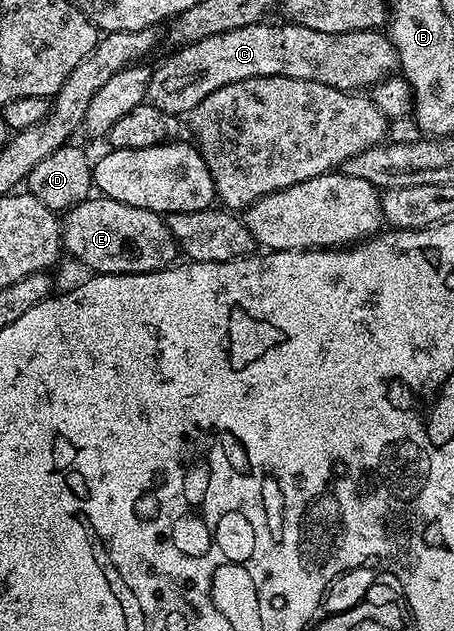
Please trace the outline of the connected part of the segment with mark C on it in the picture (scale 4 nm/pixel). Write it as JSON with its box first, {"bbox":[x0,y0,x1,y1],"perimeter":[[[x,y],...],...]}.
{"bbox":[148,21,398,117],"perimeter":[[[292,21],[273,22],[247,25],[247,29],[231,29],[231,33],[215,33],[215,37],[203,37],[203,41],[195,41],[186,47],[176,48],[170,59],[165,59],[158,67],[152,68],[148,102],[154,107],[163,109],[163,113],[185,117],[195,109],[195,105],[199,105],[199,101],[203,101],[203,97],[215,93],[215,89],[223,89],[223,85],[231,85],[235,81],[247,81],[251,77],[276,75],[295,77],[307,81],[319,81],[340,91],[357,93],[362,89],[373,88],[379,81],[389,78],[398,70],[397,50],[384,30],[319,33],[315,29],[307,29]]]}

